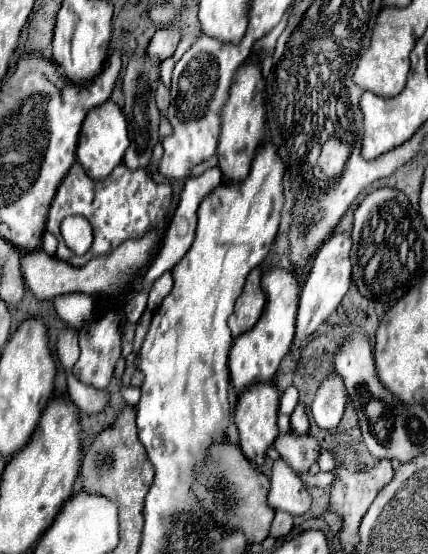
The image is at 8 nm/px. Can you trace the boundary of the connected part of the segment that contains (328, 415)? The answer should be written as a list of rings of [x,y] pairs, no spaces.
[[[332,373],[318,387],[318,392],[310,404],[310,412],[314,422],[322,430],[336,430],[342,420],[346,404],[348,404],[348,392],[344,388],[344,382],[339,375]]]

